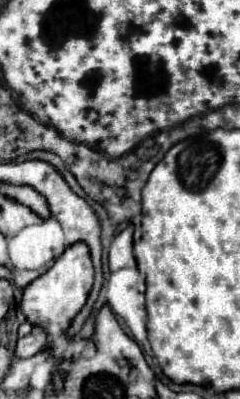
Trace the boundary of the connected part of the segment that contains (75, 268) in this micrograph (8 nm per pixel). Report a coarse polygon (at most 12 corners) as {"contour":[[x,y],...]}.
{"contour":[[84,243],[68,247],[22,295],[26,321],[52,351],[86,305],[94,267]]}

